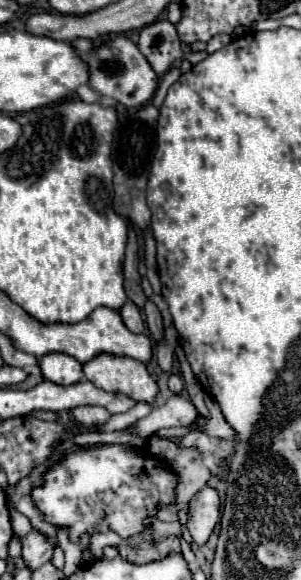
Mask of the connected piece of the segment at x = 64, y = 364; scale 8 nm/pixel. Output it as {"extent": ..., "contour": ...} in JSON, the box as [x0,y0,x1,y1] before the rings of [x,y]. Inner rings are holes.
{"extent":[39,353,83,385],"contour":[[[47,353],[39,359],[41,373],[47,381],[57,385],[73,385],[83,379],[83,365],[65,353]]]}

